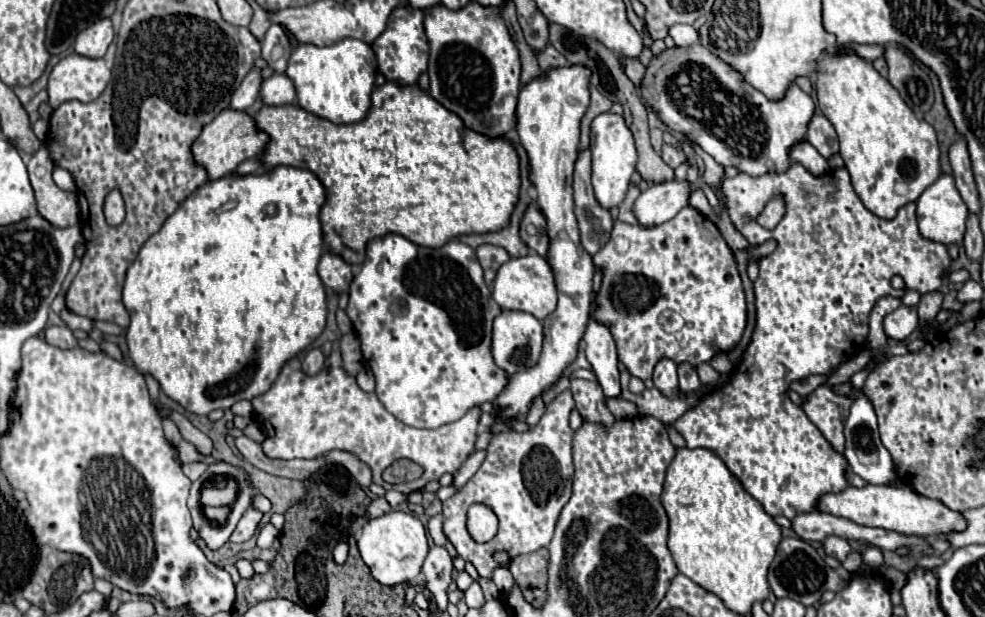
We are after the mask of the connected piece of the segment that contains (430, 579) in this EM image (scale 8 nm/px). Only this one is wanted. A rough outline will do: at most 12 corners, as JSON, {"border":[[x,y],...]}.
{"border":[[433,545],[423,563],[427,589],[445,597],[453,573],[451,555]]}

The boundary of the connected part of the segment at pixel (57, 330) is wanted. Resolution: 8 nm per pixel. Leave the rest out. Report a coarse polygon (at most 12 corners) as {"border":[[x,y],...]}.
{"border":[[47,327],[45,341],[59,349],[77,347],[69,327]]}

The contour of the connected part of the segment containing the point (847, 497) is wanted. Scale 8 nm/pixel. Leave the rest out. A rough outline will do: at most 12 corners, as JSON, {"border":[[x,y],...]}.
{"border":[[849,485],[821,513],[903,535],[943,535],[965,519],[911,487]]}

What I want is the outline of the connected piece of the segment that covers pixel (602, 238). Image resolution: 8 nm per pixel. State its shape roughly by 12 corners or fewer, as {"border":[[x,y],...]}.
{"border":[[579,153],[573,179],[581,243],[595,255],[613,229],[591,185],[591,153]]}

